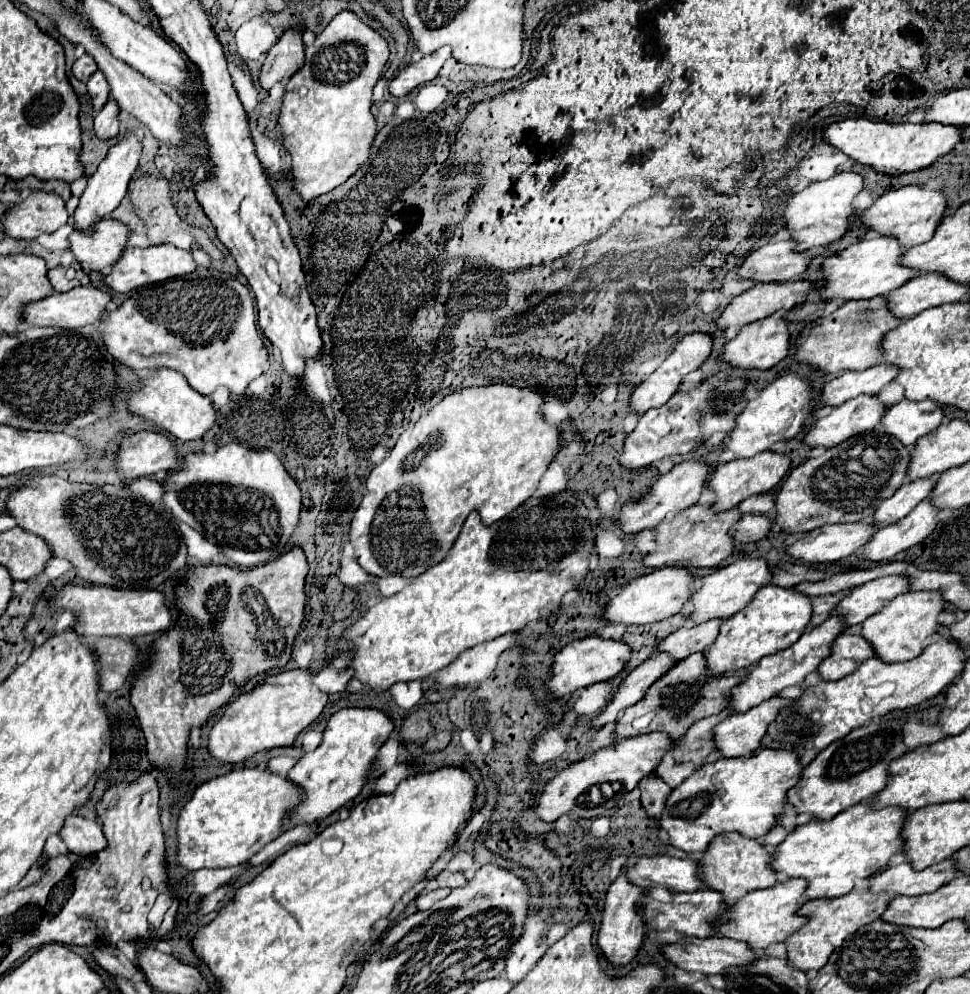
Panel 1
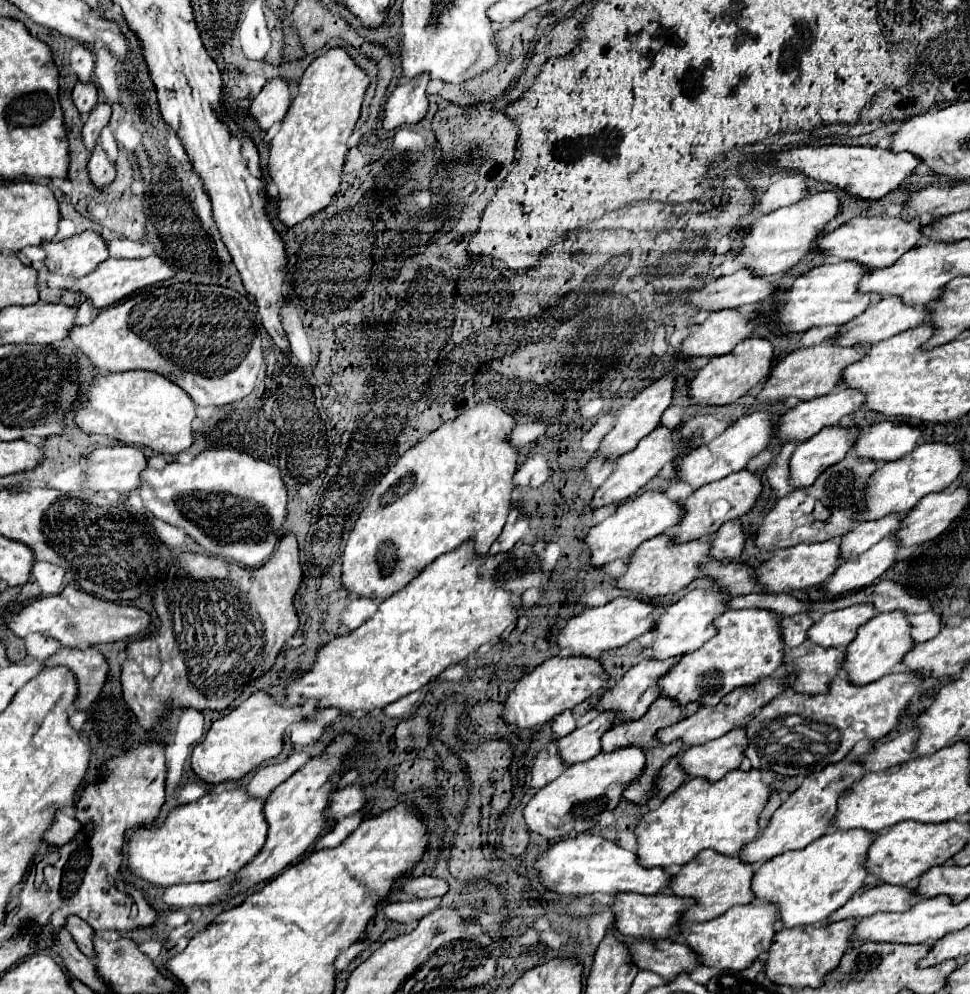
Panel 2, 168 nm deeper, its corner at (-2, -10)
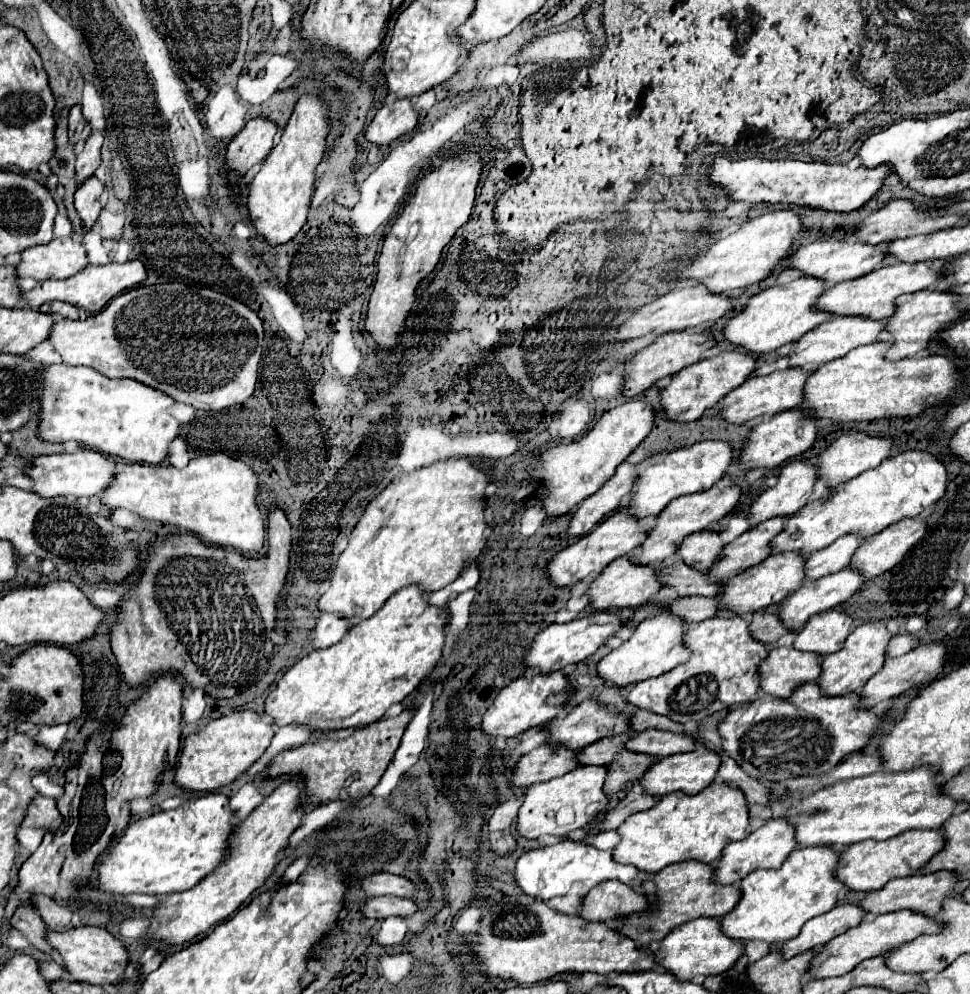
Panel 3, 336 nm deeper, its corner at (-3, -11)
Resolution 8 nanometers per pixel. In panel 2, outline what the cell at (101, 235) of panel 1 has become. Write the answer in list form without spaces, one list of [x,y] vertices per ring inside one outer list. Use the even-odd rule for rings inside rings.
[[[84,231],[64,241],[50,241],[42,247],[48,253],[48,269],[74,279],[92,273],[92,269],[108,259],[108,243],[96,231]]]

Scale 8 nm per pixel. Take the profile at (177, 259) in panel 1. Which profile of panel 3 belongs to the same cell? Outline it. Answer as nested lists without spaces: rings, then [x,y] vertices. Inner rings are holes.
[[[131,260],[125,264],[105,264],[105,266],[87,266],[85,270],[77,272],[77,276],[71,276],[67,280],[45,280],[45,282],[37,282],[37,286],[29,292],[21,292],[21,298],[25,304],[29,304],[33,310],[37,310],[41,304],[45,302],[53,302],[53,300],[61,300],[61,302],[69,302],[77,308],[85,308],[87,312],[99,312],[111,298],[119,296],[121,292],[125,292],[127,288],[137,286],[139,282],[143,282],[147,276],[145,266],[139,260]]]

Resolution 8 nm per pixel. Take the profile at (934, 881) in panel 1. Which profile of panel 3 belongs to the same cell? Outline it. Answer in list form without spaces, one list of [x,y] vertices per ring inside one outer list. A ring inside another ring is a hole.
[[[855,904],[837,906],[817,918],[811,918],[795,938],[781,946],[781,954],[785,960],[789,960],[801,952],[825,946],[835,936],[857,926],[863,918],[867,918],[867,914],[861,910],[861,906]]]

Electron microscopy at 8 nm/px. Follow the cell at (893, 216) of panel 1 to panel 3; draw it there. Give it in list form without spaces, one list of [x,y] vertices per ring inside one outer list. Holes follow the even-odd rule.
[[[827,238],[827,240],[817,240],[811,244],[805,244],[797,250],[793,250],[787,258],[787,266],[793,270],[799,270],[803,276],[811,276],[817,280],[823,280],[827,284],[839,284],[845,280],[855,280],[863,274],[869,274],[885,264],[885,246],[887,244],[877,244],[869,246],[863,242],[847,242],[843,238]]]

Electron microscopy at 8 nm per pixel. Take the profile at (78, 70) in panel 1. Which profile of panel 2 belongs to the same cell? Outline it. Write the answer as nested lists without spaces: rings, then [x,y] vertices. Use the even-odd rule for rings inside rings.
[[[76,81],[74,85],[74,91],[72,91],[72,99],[74,99],[74,105],[78,107],[80,113],[90,113],[92,107],[96,105],[96,85],[94,83],[82,83],[82,81]]]

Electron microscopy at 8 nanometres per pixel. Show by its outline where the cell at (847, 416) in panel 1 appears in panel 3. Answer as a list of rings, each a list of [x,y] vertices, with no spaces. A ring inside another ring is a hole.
[[[793,460],[789,464],[785,464],[781,468],[781,474],[777,478],[777,484],[773,488],[767,488],[749,508],[747,518],[749,518],[749,528],[755,528],[757,524],[773,518],[773,516],[791,516],[793,512],[797,512],[809,498],[813,492],[813,484],[817,482],[817,468],[809,462],[799,462]]]

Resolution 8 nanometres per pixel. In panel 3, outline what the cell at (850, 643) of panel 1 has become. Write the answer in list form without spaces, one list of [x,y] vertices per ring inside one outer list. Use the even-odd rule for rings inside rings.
[[[773,648],[761,664],[761,690],[775,698],[789,698],[805,682],[815,682],[821,674],[821,658],[795,648]]]

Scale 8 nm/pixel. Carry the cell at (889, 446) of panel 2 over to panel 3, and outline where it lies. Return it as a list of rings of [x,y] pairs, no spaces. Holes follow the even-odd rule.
[[[847,432],[841,438],[837,438],[835,442],[831,442],[819,456],[817,456],[817,480],[825,486],[825,488],[835,488],[851,478],[855,478],[857,474],[879,466],[879,462],[883,458],[889,458],[893,448],[893,440],[889,438],[871,438],[867,434],[859,434],[859,432]]]

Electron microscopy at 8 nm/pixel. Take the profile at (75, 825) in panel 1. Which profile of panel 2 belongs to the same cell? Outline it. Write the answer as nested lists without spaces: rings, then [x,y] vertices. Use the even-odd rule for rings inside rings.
[[[58,811],[54,823],[44,839],[52,847],[64,847],[68,841],[72,841],[72,837],[76,837],[76,833],[80,833],[80,829],[82,829],[82,825],[76,819]]]

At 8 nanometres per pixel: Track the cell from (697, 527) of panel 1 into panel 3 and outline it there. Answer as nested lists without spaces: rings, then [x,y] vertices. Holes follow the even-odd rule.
[[[627,556],[617,558],[611,562],[587,588],[589,606],[593,610],[609,610],[609,608],[637,608],[643,602],[647,602],[657,590],[659,590],[657,570],[653,566],[637,566]]]

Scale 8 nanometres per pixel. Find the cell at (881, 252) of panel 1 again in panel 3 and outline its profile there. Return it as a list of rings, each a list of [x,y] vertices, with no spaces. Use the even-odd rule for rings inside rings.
[[[799,278],[783,286],[765,288],[759,294],[751,296],[747,306],[739,314],[727,320],[727,324],[723,326],[723,336],[731,344],[741,346],[747,352],[755,352],[755,354],[773,352],[789,342],[795,342],[805,332],[813,330],[815,326],[831,318],[831,314],[811,310],[813,302],[819,298],[819,294],[823,294],[823,290],[825,290],[825,282],[819,282],[817,278]]]

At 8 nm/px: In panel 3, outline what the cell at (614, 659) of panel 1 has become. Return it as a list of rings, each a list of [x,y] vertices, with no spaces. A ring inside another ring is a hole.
[[[553,672],[553,674],[535,674],[531,678],[517,678],[511,684],[507,684],[493,704],[487,708],[487,714],[481,720],[481,730],[489,736],[503,736],[503,738],[513,738],[523,734],[529,728],[541,726],[555,718],[557,706],[571,694],[571,684],[563,672]],[[549,696],[557,696],[555,702],[549,702]]]

